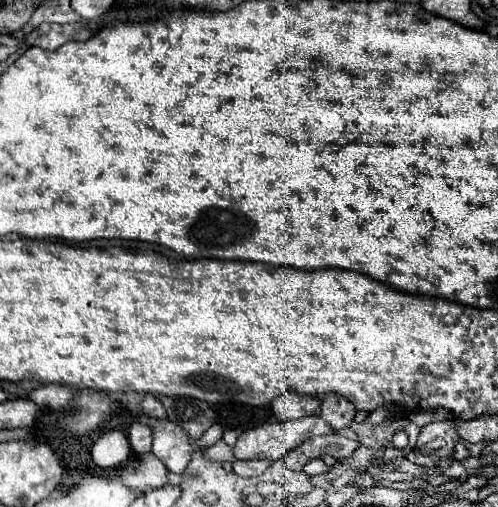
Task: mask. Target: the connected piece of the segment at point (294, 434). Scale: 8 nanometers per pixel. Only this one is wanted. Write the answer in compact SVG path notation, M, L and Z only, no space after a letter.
M309 415L303 417L299 421L279 421L279 423L265 423L253 429L247 429L243 435L239 435L237 443L233 445L233 453L237 459L267 459L267 461L277 461L281 459L285 453L293 451L295 447L299 447L303 441L317 437L317 435L331 435L335 431L331 431L331 427L327 427L327 423L323 423L323 419L319 419L319 415Z

